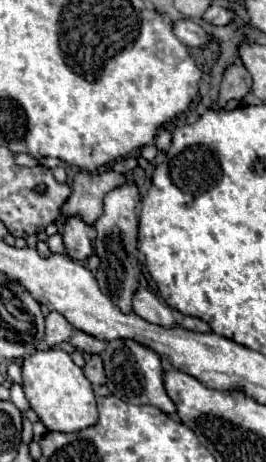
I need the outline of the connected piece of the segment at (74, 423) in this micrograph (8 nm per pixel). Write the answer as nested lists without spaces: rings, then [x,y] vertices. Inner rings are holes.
[[[50,348],[44,352],[36,350],[32,356],[24,358],[22,378],[26,398],[48,430],[80,432],[98,422],[96,398],[90,380],[84,376],[84,370],[72,362],[68,352],[60,348]]]

